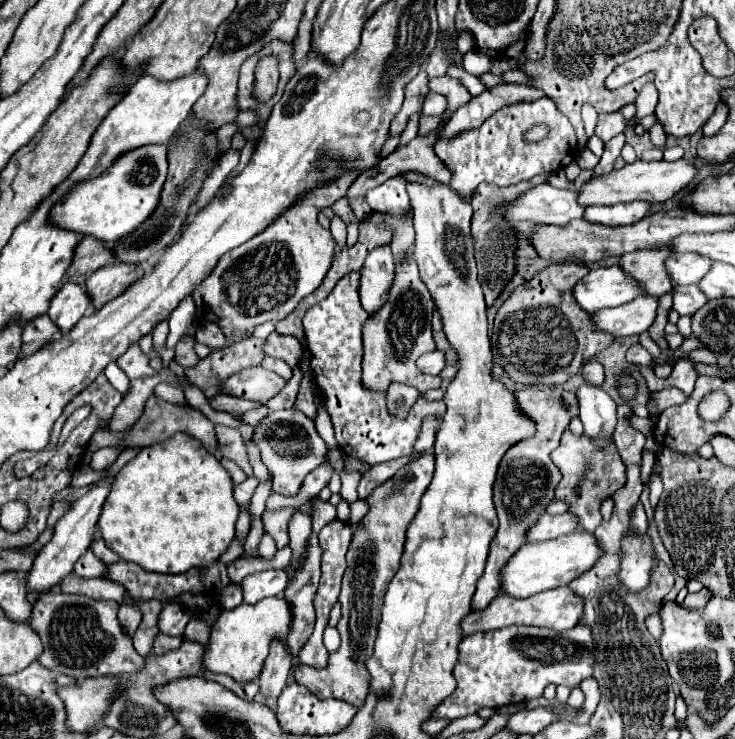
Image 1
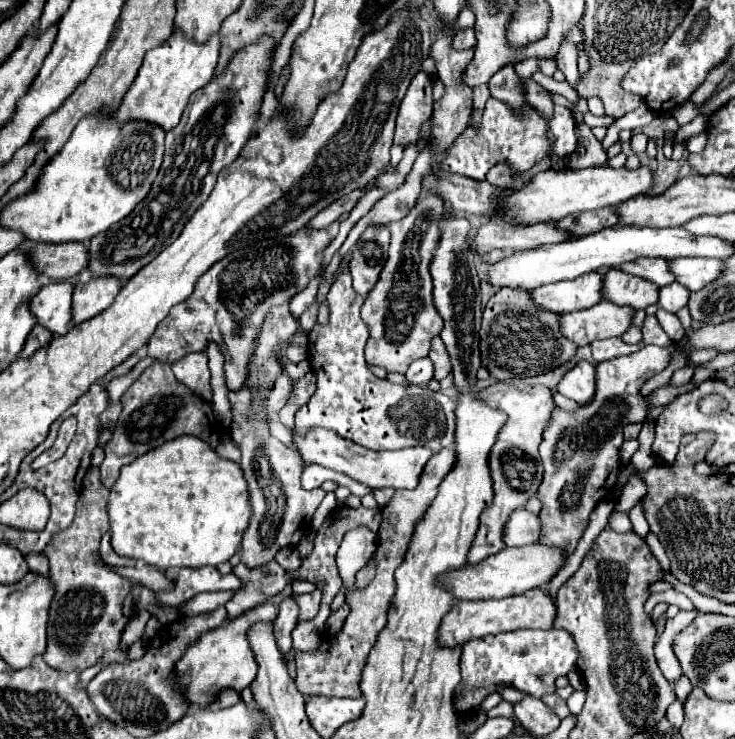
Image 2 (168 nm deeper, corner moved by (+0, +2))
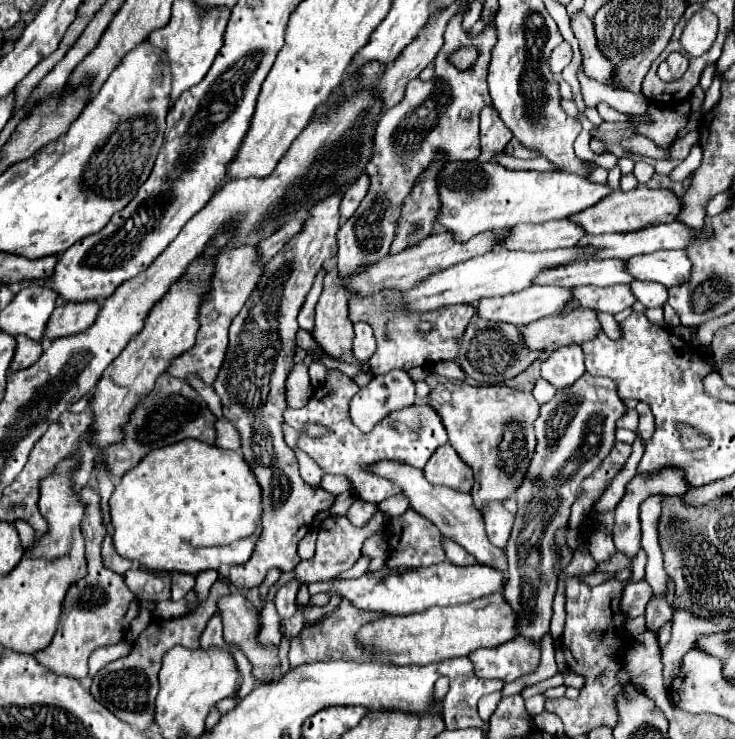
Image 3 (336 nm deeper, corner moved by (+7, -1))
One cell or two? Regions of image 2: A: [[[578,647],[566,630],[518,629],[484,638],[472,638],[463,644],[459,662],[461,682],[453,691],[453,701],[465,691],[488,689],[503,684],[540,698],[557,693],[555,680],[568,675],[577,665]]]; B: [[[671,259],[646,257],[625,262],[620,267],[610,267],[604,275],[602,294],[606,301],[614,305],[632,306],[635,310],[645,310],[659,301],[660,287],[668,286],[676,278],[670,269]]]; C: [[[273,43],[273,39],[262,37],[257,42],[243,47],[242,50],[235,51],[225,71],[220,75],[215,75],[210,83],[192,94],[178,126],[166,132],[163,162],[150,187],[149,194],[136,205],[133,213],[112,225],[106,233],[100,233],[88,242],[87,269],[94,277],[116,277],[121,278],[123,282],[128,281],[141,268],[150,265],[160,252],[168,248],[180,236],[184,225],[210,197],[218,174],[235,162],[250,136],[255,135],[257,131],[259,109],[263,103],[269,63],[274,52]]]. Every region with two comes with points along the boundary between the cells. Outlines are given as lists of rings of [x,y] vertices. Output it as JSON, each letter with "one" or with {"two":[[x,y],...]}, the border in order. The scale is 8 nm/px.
{"A":"one","B":{"two":[[618,267],[626,272],[644,277],[659,287]]},"C":"one"}

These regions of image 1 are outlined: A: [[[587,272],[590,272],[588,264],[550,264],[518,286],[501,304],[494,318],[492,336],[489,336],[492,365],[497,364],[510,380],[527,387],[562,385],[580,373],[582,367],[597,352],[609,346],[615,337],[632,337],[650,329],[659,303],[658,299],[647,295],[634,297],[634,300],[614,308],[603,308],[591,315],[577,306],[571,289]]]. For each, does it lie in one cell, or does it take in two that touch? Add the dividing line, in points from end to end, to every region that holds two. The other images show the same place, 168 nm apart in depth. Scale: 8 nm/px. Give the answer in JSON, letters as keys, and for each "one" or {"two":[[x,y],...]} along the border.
{"A":{"two":[[591,315],[590,324],[593,327],[597,330],[605,331],[614,337]]}}

